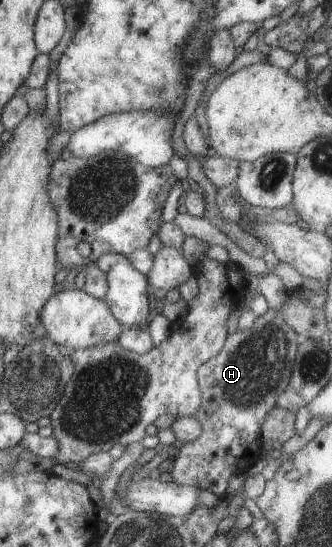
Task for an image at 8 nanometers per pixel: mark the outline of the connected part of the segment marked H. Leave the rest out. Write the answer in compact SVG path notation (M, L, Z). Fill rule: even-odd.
M271 307L255 318L253 325L227 336L223 349L202 363L197 372L198 384L202 395L201 405L195 419L202 425L199 439L183 443L174 467L170 472L175 483L201 487L223 497L233 475L244 475L247 469L262 454L262 423L270 409L276 406L279 394L289 388L292 367L298 350L297 332L287 323L285 316Z

